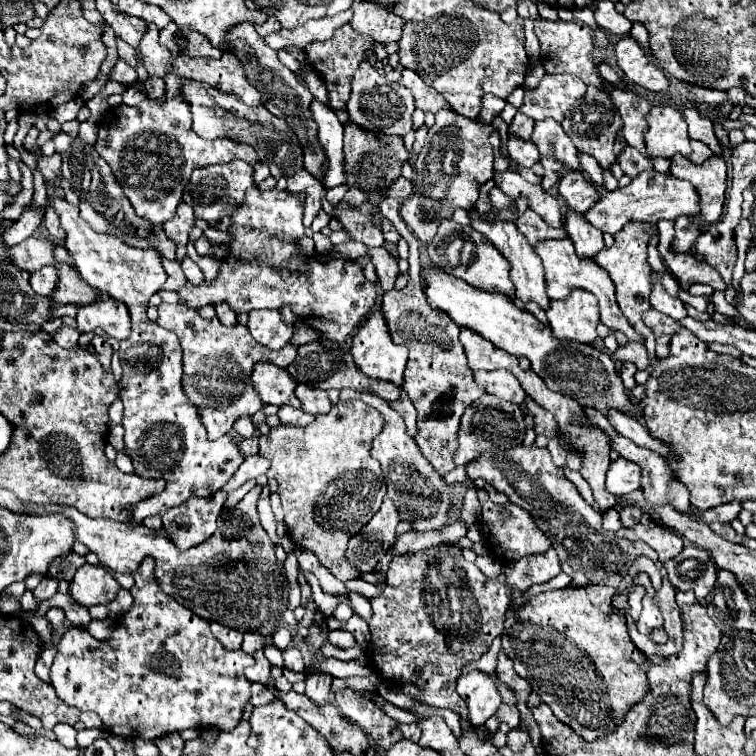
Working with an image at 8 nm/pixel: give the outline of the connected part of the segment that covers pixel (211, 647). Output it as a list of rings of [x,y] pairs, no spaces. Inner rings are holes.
[[[142,561],[138,573],[134,573],[134,587],[130,589],[134,603],[126,615],[114,625],[112,635],[106,641],[94,639],[86,629],[70,629],[58,647],[58,655],[52,665],[52,687],[56,695],[78,707],[80,711],[94,711],[100,715],[104,727],[130,727],[134,735],[142,739],[158,739],[162,735],[218,725],[222,731],[234,729],[242,721],[242,709],[250,699],[250,681],[244,677],[244,669],[254,665],[254,657],[244,651],[228,651],[210,631],[210,623],[194,615],[190,609],[178,605],[172,597],[160,593],[154,581],[152,561]],[[154,665],[176,665],[176,675],[164,675]]]

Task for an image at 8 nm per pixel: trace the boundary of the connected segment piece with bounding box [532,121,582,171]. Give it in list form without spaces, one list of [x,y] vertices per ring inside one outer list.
[[[538,121],[532,133],[532,141],[536,143],[542,157],[552,157],[560,161],[566,169],[582,171],[578,161],[578,149],[564,133],[562,125],[556,121]]]

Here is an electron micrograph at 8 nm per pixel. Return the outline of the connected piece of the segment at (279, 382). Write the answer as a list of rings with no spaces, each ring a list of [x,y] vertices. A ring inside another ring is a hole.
[[[258,363],[254,365],[254,373],[252,373],[252,385],[258,391],[258,395],[262,397],[264,403],[272,403],[272,405],[292,405],[300,408],[301,404],[294,394],[294,379],[290,377],[290,373],[282,367],[270,365],[270,363]]]

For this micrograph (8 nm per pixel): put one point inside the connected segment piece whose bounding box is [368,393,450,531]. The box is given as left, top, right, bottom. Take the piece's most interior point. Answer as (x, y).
(421, 495)

